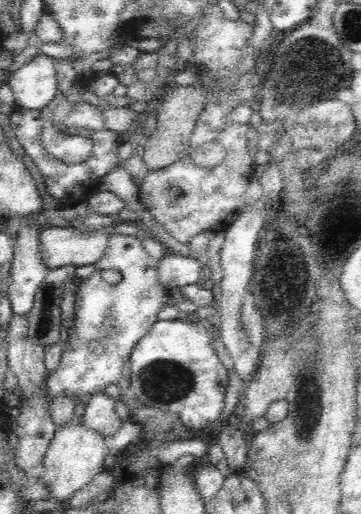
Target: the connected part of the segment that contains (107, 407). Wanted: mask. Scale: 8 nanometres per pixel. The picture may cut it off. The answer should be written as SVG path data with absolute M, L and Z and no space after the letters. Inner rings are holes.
M94 393L85 405L84 414L76 419L82 425L101 433L104 437L110 437L118 431L124 419L120 418L114 410L116 399L104 394Z

